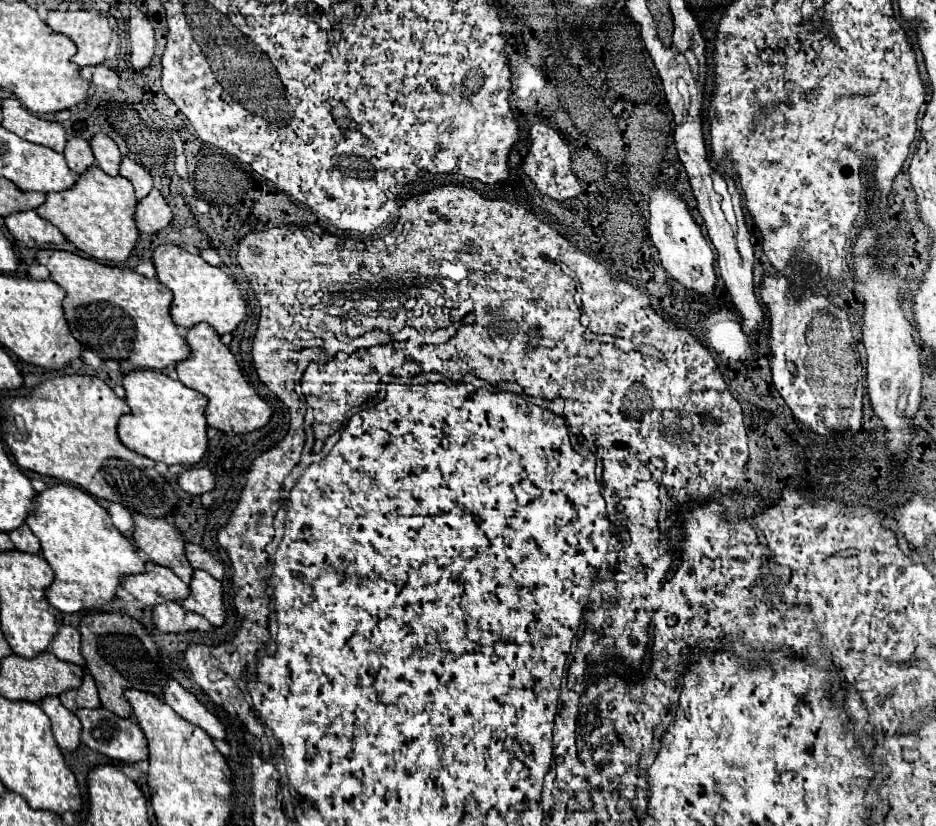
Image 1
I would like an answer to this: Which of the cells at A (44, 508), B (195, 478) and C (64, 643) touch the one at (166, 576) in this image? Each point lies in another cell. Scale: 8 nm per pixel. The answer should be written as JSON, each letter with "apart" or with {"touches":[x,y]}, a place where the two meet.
{"A":{"touches":[131,574]},"B":"apart","C":"apart"}

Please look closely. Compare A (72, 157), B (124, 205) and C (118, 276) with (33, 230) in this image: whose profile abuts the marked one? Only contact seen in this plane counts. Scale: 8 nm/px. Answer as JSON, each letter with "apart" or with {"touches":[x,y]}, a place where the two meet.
{"A":"apart","B":{"touches":[51,224]},"C":{"touches":[44,248]}}

